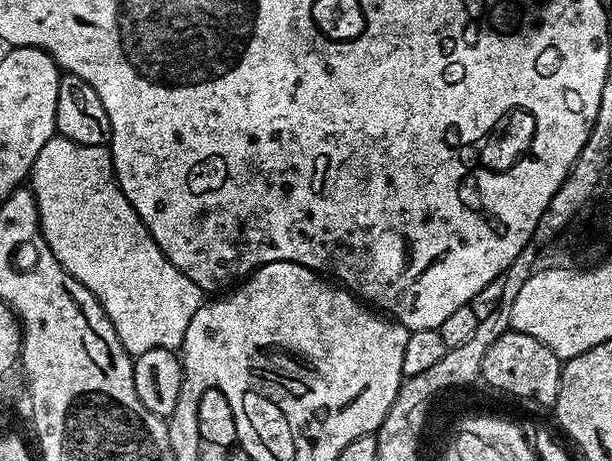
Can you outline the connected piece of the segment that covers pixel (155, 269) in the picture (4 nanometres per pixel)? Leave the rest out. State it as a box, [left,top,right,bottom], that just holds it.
[31,135,203,357]

